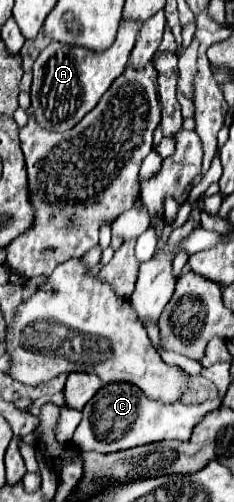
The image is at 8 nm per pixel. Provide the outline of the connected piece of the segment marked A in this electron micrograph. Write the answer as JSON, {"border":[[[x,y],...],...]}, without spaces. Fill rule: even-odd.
{"border":[[[123,20],[117,32],[117,40],[105,52],[91,52],[85,48],[51,42],[33,64],[33,84],[31,84],[31,108],[29,114],[41,124],[43,130],[69,130],[73,128],[111,86],[115,78],[125,72],[129,52],[133,50],[137,32],[141,24],[133,20]]]}

